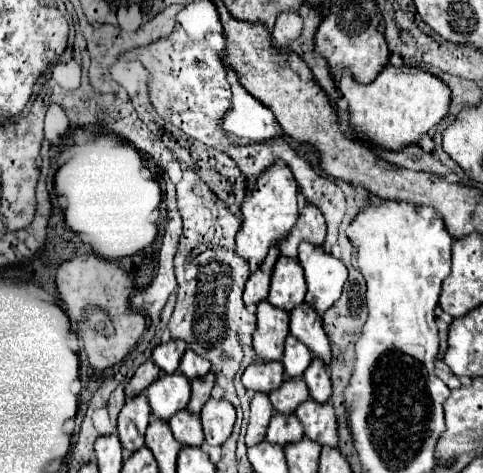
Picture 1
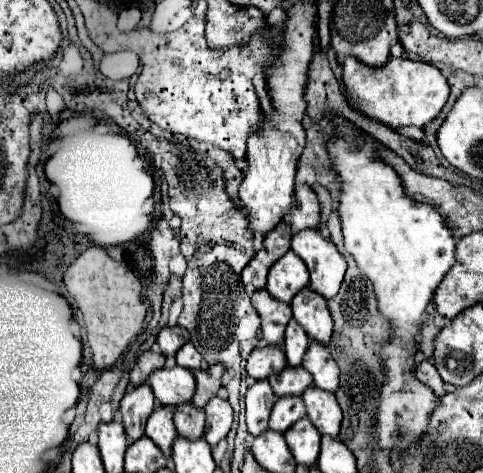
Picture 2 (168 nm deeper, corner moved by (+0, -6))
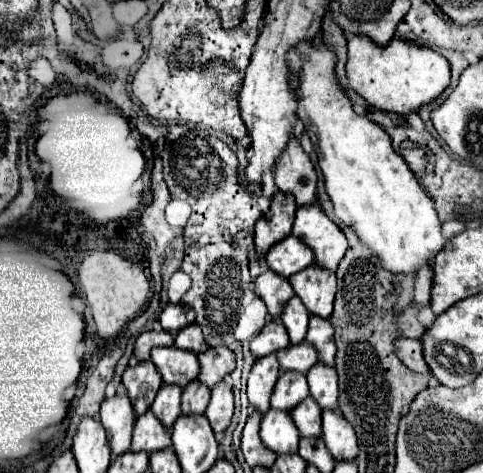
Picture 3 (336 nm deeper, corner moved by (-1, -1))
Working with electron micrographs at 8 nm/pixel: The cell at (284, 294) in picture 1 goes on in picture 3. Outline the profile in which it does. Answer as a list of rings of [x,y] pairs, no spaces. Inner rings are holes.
[[[289,235],[265,255],[265,261],[273,273],[289,279],[291,275],[307,269],[313,263],[313,251],[293,235]]]

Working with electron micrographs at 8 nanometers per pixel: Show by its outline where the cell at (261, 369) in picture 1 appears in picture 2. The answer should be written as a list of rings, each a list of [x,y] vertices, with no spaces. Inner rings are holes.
[[[258,346],[246,358],[246,370],[254,380],[278,374],[286,366],[286,356],[280,346]]]

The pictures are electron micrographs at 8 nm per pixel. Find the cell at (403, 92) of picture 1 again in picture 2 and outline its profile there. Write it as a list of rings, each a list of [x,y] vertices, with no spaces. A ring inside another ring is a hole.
[[[348,56],[342,66],[342,80],[350,98],[362,108],[362,112],[390,128],[398,126],[418,126],[424,128],[426,122],[438,116],[448,100],[450,88],[442,72],[426,62],[408,58],[388,58],[384,68],[366,68],[356,58]]]

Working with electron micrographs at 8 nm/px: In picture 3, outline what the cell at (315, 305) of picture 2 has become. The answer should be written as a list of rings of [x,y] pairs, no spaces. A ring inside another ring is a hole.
[[[313,263],[305,271],[299,271],[299,275],[293,275],[289,283],[311,315],[317,315],[321,319],[331,317],[333,299],[337,291],[335,273],[325,271]]]

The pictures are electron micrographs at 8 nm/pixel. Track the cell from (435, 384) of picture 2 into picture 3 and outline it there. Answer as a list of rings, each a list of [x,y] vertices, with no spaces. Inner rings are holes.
[[[403,337],[403,339],[397,339],[395,347],[397,347],[397,353],[399,353],[399,359],[407,367],[411,367],[415,373],[431,375],[431,369],[429,369],[429,365],[423,359],[423,345],[421,345],[421,341]]]

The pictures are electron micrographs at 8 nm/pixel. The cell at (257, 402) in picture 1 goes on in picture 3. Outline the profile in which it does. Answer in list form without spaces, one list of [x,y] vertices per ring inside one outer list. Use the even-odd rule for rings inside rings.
[[[267,355],[255,361],[247,379],[247,397],[255,411],[265,415],[269,411],[269,399],[279,377],[279,363],[275,355]]]

